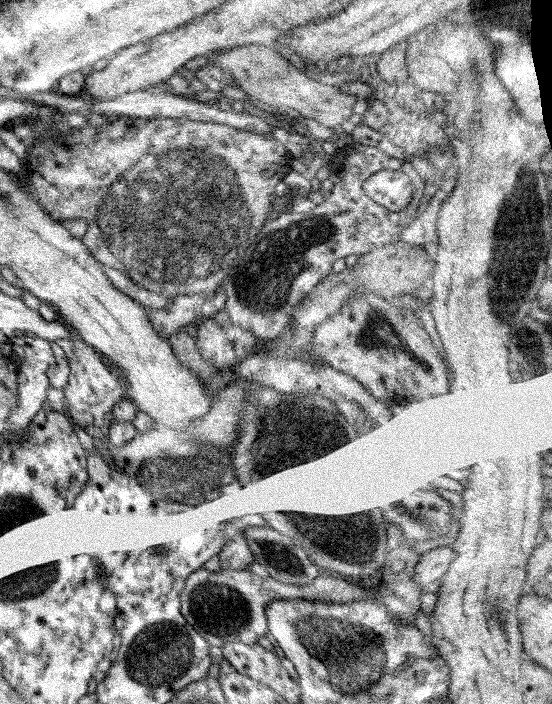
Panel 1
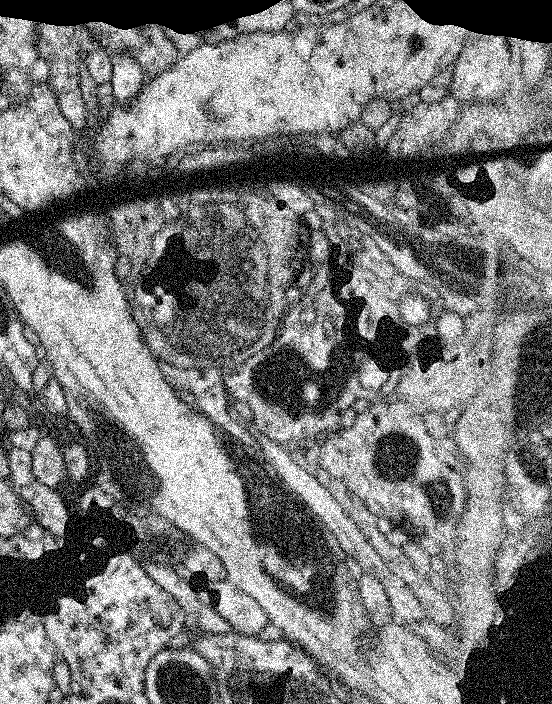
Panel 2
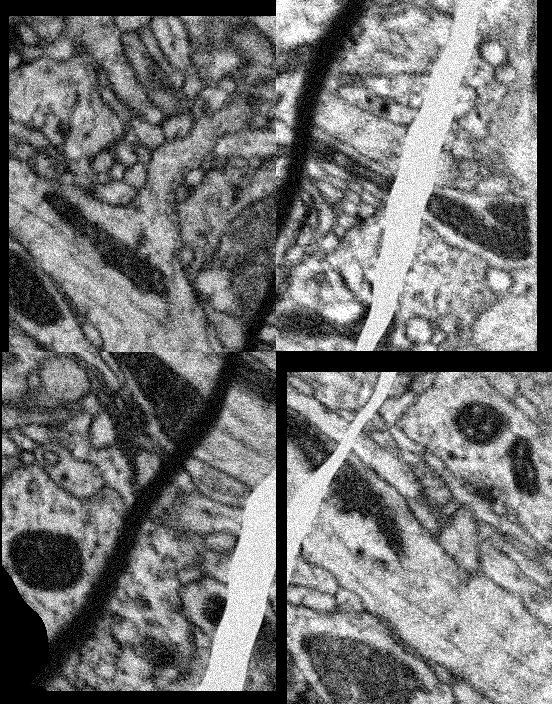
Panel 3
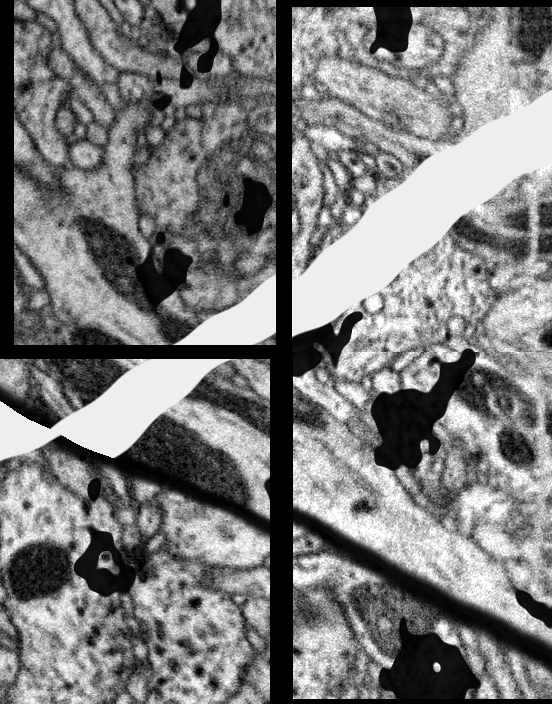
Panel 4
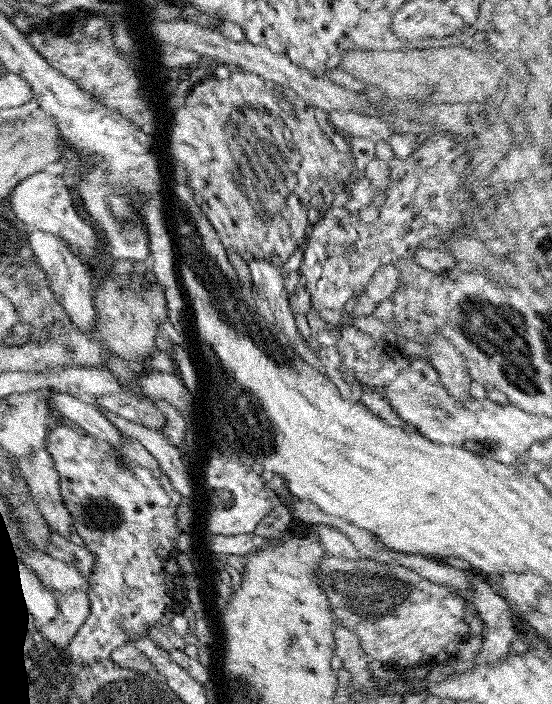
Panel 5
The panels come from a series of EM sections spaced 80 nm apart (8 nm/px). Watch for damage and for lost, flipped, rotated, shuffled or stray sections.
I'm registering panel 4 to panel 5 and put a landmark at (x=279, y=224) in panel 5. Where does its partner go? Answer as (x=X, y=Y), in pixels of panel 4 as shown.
(x=264, y=259)

